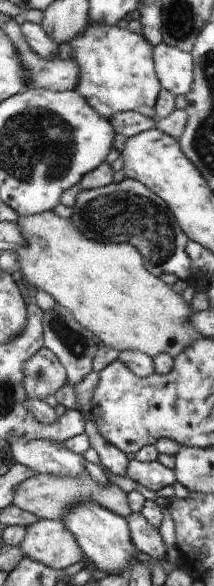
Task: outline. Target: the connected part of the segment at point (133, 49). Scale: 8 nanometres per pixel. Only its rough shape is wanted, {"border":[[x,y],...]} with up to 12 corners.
{"border":[[102,23],[69,42],[75,90],[107,120],[156,118],[144,36]]}

